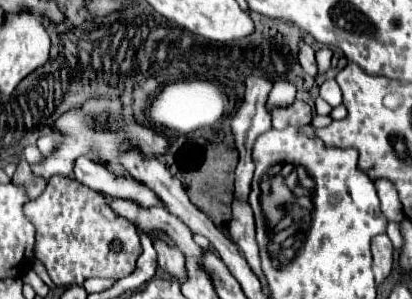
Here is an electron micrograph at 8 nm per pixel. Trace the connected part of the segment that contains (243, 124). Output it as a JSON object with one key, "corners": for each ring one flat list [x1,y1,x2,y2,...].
{"corners":[[250,76,246,80,246,90,244,90,244,100,240,104,240,108,236,110,236,114,232,116,230,120,230,128,232,128,232,134,234,134,234,142,236,142,236,150,240,154,238,158,238,164,236,164,236,196,240,198,248,198,248,192,250,192,250,180,252,180,252,174,254,174,254,162,252,162,252,148,254,148,254,142,260,134,264,134,266,130,272,128,270,124,270,116,266,114,266,108,264,108,264,102,266,102,266,94,270,92,270,82,266,78,258,78,258,76]]}

